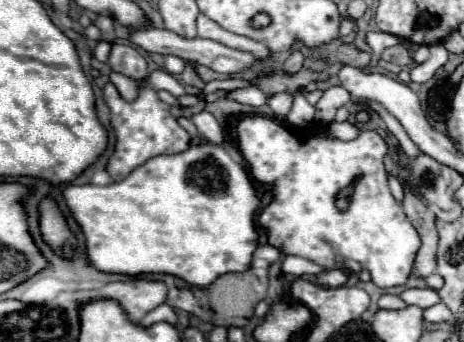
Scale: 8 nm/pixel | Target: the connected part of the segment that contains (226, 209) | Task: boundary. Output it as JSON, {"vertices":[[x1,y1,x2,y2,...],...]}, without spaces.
{"vertices":[[179,117,177,123,193,135,193,143,191,143,191,147,187,151,183,151,179,155,169,155,169,157,153,157,147,163,143,163,141,167,137,167,131,175,127,175,127,179,111,183,111,185,103,185,103,187,101,185,91,185,91,183,89,185,67,185,61,191,61,195,63,195,71,215,75,217,75,221,77,221,77,225,79,225,79,229,81,229,81,233,84,235,87,261,97,271,129,275,129,277,149,275,149,273,155,273,155,275,175,275,175,277,187,281,191,285,205,287,205,285,211,285,217,277,221,277,225,273,249,269,251,255,257,249,257,229,255,229,255,223,253,223,253,215,255,215,255,209,259,205,259,195,255,191,255,185,253,185,251,177,247,175,245,167,239,165,235,159,231,159,229,153,223,147,213,147,213,145,209,145,205,139,201,139,197,135,197,129,195,129,195,125,191,123,189,117]]}

